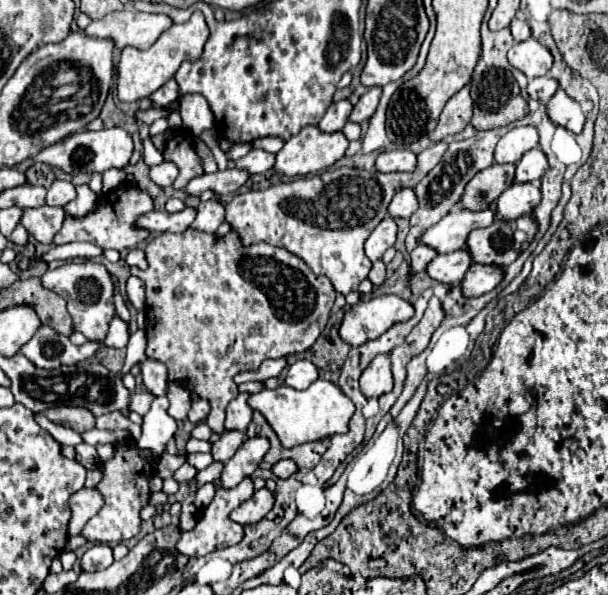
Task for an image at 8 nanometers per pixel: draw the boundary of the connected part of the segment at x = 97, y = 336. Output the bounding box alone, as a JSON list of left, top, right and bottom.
[41,261,115,343]

